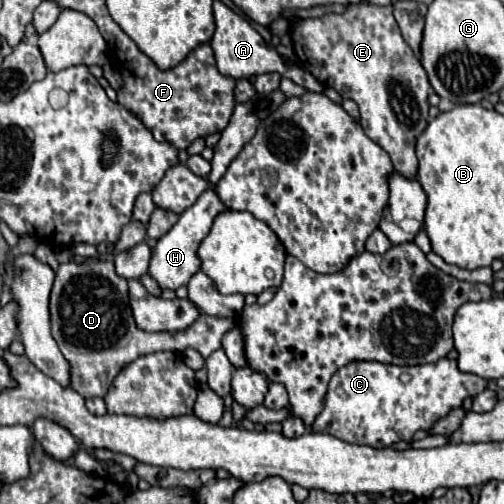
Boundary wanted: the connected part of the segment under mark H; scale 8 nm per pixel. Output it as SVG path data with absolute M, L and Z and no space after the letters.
M210 185L200 195L200 199L180 215L178 223L170 229L170 233L166 233L166 237L158 239L158 243L154 245L154 257L150 261L148 275L152 275L158 281L160 289L174 289L176 291L180 285L186 285L190 281L190 277L202 267L202 261L198 257L198 247L204 241L204 237L210 233L214 219L224 211L228 211L228 207L220 201L218 193Z

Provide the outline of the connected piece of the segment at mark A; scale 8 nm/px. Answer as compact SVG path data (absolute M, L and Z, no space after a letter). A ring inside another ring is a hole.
M214 1L214 19L216 19L216 31L210 41L210 47L214 49L216 65L222 75L232 77L232 79L252 79L252 77L258 77L264 73L280 73L282 77L292 79L294 83L306 87L308 91L322 93L324 85L320 81L316 81L310 73L304 73L304 69L300 69L296 65L288 67L284 57L274 47L266 45L266 41L260 37L260 33L244 17L240 17L232 9L228 9L222 1Z

